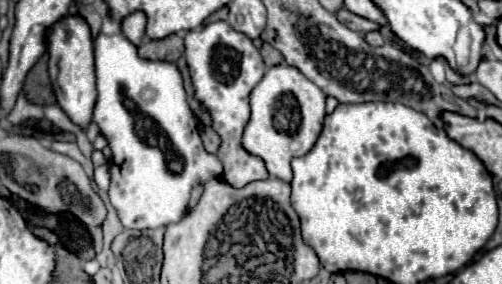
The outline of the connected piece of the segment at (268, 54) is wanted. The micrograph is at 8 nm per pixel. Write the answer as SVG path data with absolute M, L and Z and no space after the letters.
M261 42L259 52L261 52L263 60L265 60L265 66L275 66L275 64L281 64L281 62L283 62L283 56L279 54L279 50L275 50L275 48L273 48L271 44L267 44L267 42Z

